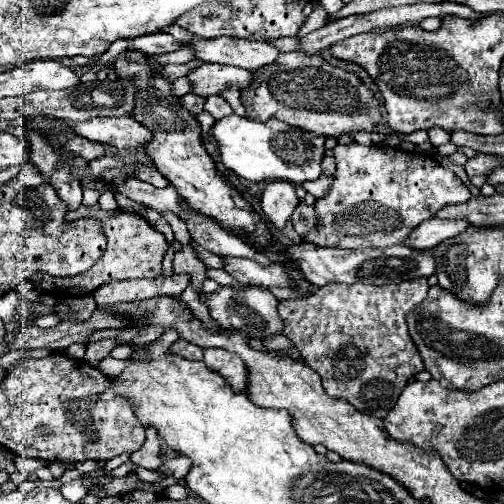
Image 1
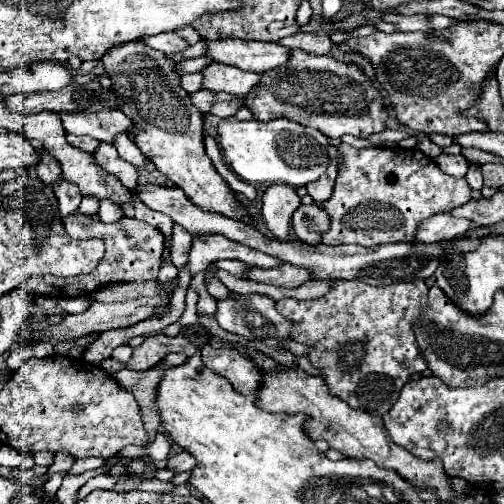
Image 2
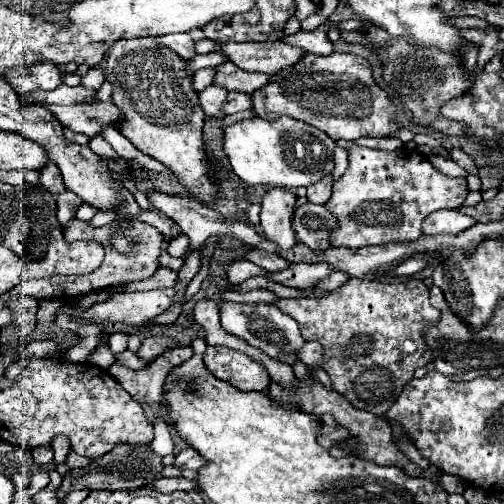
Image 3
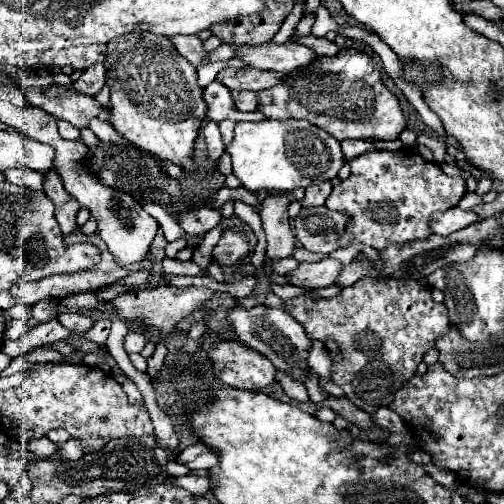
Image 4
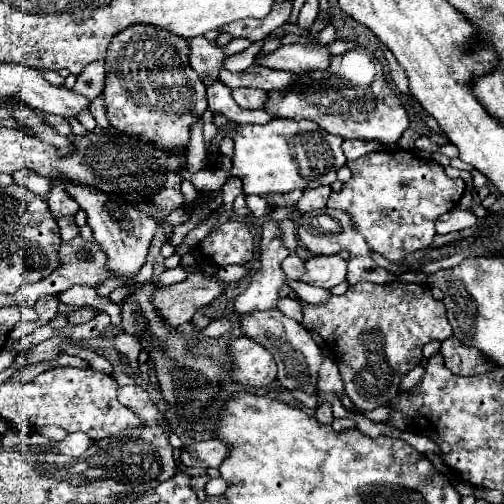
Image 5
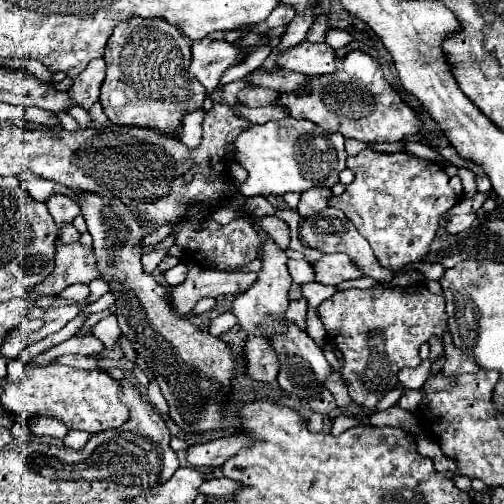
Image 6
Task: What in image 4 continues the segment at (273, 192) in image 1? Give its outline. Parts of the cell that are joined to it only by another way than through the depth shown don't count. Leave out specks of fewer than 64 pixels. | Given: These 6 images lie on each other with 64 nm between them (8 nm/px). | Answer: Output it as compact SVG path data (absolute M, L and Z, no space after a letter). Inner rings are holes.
M284 194L268 196L262 202L260 218L262 218L262 228L266 232L266 242L268 242L266 256L268 258L292 256L292 250L296 246L296 238L290 226L288 206L290 206L290 200Z

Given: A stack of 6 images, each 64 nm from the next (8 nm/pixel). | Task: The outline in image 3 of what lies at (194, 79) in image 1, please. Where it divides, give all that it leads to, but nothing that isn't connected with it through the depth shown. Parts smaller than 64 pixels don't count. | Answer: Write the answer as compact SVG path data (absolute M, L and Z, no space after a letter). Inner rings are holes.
M226 62L226 64L216 66L216 74L214 74L212 84L220 84L220 88L226 88L228 92L252 94L254 90L268 84L268 80L270 80L268 74L246 72L246 70L240 70L238 66Z

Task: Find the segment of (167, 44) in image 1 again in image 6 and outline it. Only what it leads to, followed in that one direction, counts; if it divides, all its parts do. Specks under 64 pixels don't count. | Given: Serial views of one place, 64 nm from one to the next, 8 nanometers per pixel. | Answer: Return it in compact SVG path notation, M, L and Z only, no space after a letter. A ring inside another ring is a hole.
M196 40L192 42L192 64L190 72L200 80L200 84L210 94L220 86L220 76L224 70L238 62L238 48L224 40Z

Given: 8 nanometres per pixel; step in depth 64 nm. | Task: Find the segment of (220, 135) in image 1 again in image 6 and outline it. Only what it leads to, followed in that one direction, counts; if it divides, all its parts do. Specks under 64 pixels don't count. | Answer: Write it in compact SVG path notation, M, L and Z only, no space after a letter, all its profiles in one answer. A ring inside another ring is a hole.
M286 116L282 120L266 122L264 126L250 126L234 142L236 162L248 172L240 194L250 196L280 196L288 192L306 192L310 188L332 188L338 182L338 172L346 168L344 136L326 132L308 120Z

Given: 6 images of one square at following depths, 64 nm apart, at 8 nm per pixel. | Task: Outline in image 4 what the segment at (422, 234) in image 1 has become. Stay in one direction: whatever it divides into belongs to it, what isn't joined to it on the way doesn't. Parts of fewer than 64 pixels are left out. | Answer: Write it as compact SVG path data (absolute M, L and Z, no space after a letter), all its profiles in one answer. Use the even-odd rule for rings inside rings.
M452 208L452 210L444 210L438 212L436 216L432 216L432 232L440 234L440 236L448 236L456 230L462 230L470 224L474 224L478 220L478 216L474 212L462 210L462 208Z

